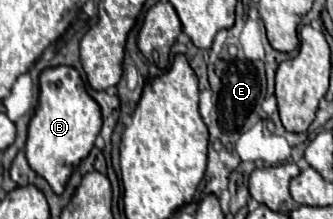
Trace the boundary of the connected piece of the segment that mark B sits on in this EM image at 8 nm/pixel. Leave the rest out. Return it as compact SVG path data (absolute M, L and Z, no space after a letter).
M70 66L42 70L38 84L40 96L36 112L28 124L26 158L30 168L40 174L56 194L62 194L72 170L80 164L82 158L88 156L94 146L102 126L100 106L90 98L78 72Z

